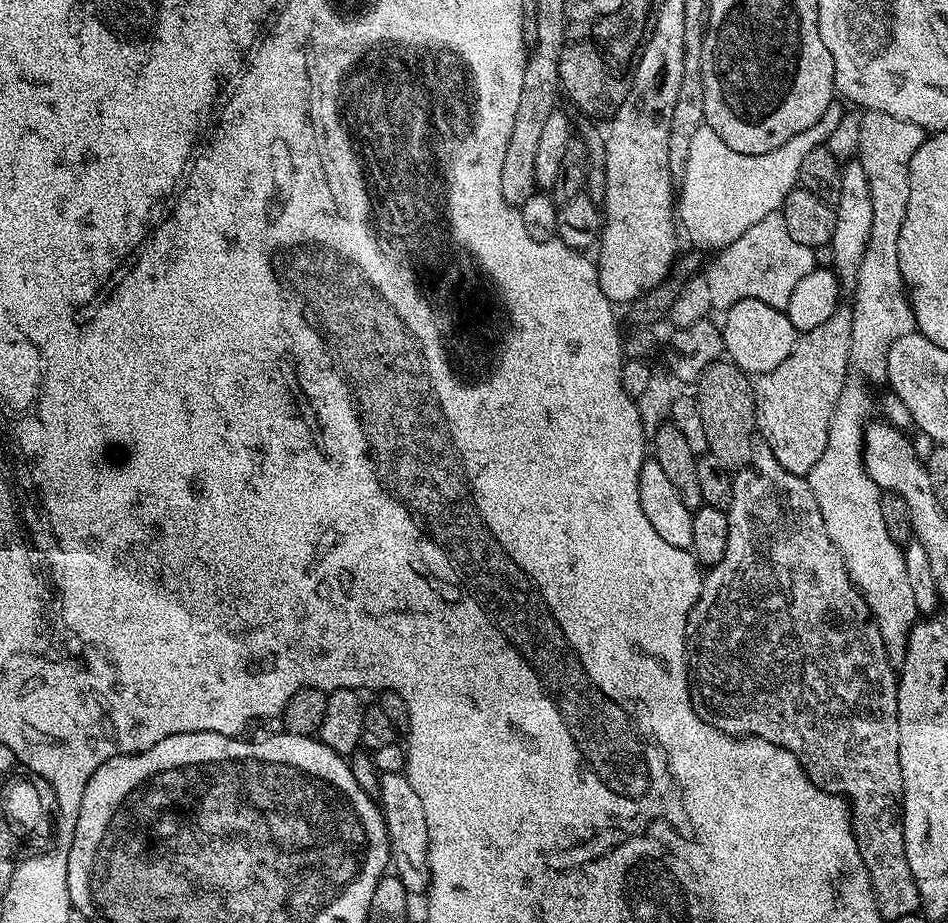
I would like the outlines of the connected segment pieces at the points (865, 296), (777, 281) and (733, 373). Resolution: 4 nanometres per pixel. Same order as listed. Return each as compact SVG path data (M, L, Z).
M885 112L863 113L858 159L870 182L874 202L874 223L870 225L870 242L858 269L852 310L850 368L868 380L883 381L888 374L888 351L898 338L916 331L916 319L906 295L904 279L898 266L898 234L906 222L906 202L910 202L910 162L926 139L925 129L914 122L894 118Z
M783 211L766 214L762 222L750 226L742 238L719 249L715 256L716 261L706 268L706 275L710 302L716 310L727 310L734 306L734 302L742 302L746 298L761 300L772 308L787 309L794 286L798 286L798 281L806 278L806 274L810 274L814 267L813 249L790 238Z
M721 358L700 373L696 386L694 395L698 410L702 414L702 426L706 430L708 452L718 458L722 466L736 470L743 468L752 461L752 445L758 432L756 397L749 373L743 372L731 360Z

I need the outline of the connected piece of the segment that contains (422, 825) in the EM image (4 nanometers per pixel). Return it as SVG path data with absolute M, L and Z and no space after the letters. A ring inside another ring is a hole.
M379 773L380 795L378 803L384 813L384 825L388 831L390 864L394 875L406 886L410 894L428 891L428 835L426 834L426 814L422 811L422 801L410 786L407 775L398 773Z

